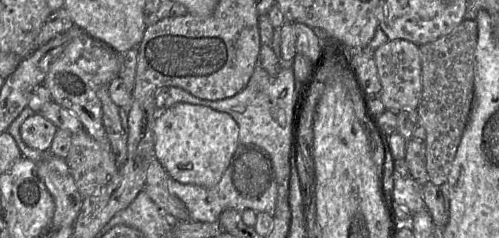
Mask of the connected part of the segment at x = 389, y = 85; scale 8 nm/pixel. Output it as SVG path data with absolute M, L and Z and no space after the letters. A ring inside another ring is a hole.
M389 40L374 52L381 83L379 99L386 110L396 115L404 109L417 109L422 96L422 66L420 46L407 40Z

